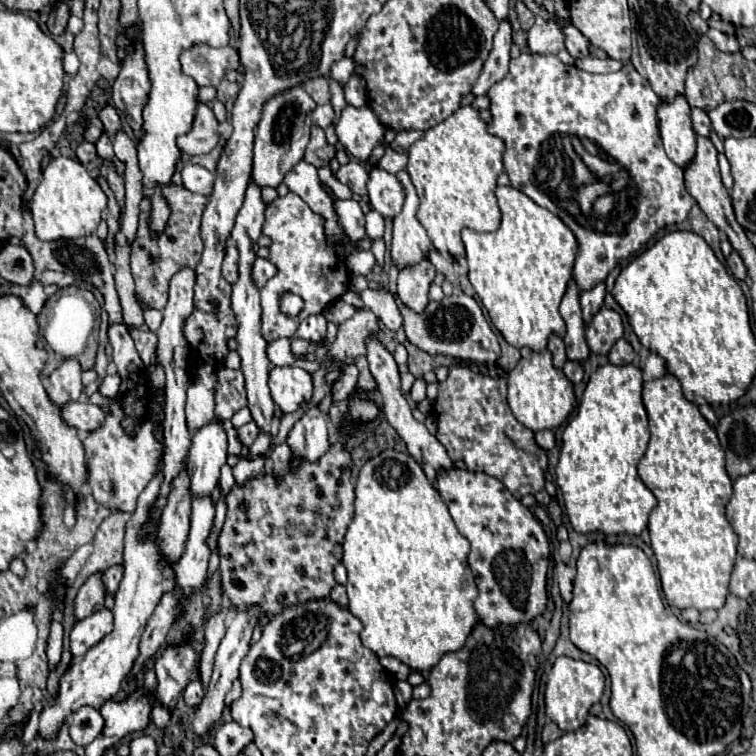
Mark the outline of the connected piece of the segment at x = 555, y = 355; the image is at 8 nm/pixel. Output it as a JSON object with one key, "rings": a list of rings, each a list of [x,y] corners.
{"rings":[[[558,338],[556,342],[550,342],[548,344],[548,352],[552,354],[552,360],[554,360],[554,366],[560,370],[566,362],[566,348],[564,348],[564,342],[562,338]]]}

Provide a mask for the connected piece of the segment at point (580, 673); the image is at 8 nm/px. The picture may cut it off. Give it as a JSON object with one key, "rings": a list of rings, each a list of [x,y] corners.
{"rings":[[[568,656],[556,658],[550,674],[548,674],[548,684],[544,692],[544,702],[546,702],[546,716],[556,722],[556,726],[562,732],[574,732],[584,726],[588,710],[592,704],[600,702],[602,692],[604,692],[604,674],[596,664],[586,664],[582,660],[574,660]]]}

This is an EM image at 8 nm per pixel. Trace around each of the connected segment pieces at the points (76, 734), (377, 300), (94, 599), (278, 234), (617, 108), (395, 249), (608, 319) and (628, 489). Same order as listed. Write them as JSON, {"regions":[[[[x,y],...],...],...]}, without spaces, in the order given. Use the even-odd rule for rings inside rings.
{"regions":[[[[82,706],[80,710],[76,710],[68,720],[66,720],[68,728],[70,728],[70,736],[78,746],[88,746],[102,730],[104,726],[104,718],[100,716],[100,712],[96,708],[90,706]]],[[[392,268],[386,276],[386,286],[382,290],[364,290],[360,298],[364,304],[376,314],[378,320],[384,322],[384,326],[392,332],[398,332],[404,326],[404,318],[398,310],[396,298],[394,298],[394,282],[396,282],[396,268]]],[[[100,574],[90,576],[90,578],[82,584],[82,588],[80,588],[80,592],[78,592],[76,600],[74,600],[76,620],[84,620],[84,618],[92,616],[94,612],[98,612],[100,606],[104,606],[104,598],[106,598],[106,592],[102,590]]],[[[288,192],[286,196],[278,196],[274,202],[266,204],[266,222],[262,226],[262,234],[266,234],[272,240],[268,260],[278,268],[278,274],[274,278],[270,278],[266,282],[266,286],[260,290],[262,292],[262,306],[264,306],[262,308],[262,336],[268,342],[276,340],[276,338],[282,338],[282,336],[294,338],[296,330],[298,330],[298,324],[306,316],[322,314],[332,302],[336,302],[350,288],[350,272],[346,268],[346,258],[350,256],[350,252],[354,252],[358,248],[356,244],[360,240],[364,240],[364,236],[366,236],[364,212],[362,212],[362,208],[360,208],[360,204],[356,200],[340,200],[334,194],[332,194],[332,200],[334,200],[334,212],[338,216],[338,226],[344,230],[344,238],[340,238],[340,240],[330,240],[326,236],[326,232],[324,232],[326,220],[320,214],[314,214],[310,210],[310,206],[306,206],[306,202],[298,194],[294,194],[294,192]],[[282,292],[294,292],[294,294],[298,294],[304,300],[304,308],[302,308],[302,312],[296,318],[288,318],[288,316],[284,316],[278,310],[278,296]]],[[[522,52],[518,58],[510,60],[508,74],[488,90],[488,98],[488,110],[492,114],[488,122],[488,132],[504,140],[504,168],[510,176],[512,186],[524,192],[536,204],[556,214],[578,238],[574,280],[578,282],[580,290],[588,290],[598,282],[604,282],[608,272],[612,272],[620,262],[626,262],[628,258],[638,254],[658,230],[670,224],[684,222],[690,208],[696,204],[684,186],[684,172],[670,162],[662,148],[656,116],[660,98],[654,94],[650,82],[646,82],[646,78],[642,78],[630,62],[624,64],[618,72],[590,74],[576,66],[562,64],[554,54],[540,56],[532,52]],[[554,136],[588,138],[628,172],[630,182],[620,192],[606,194],[610,202],[606,204],[606,214],[596,212],[596,202],[584,204],[582,192],[572,188],[566,176],[554,176],[552,166],[558,164],[554,152]]],[[[400,170],[396,178],[402,184],[404,190],[404,206],[398,218],[394,218],[394,232],[392,232],[392,264],[398,270],[404,270],[406,266],[416,266],[422,258],[428,256],[432,242],[422,228],[422,224],[416,218],[418,212],[418,194],[414,184],[410,182],[410,176],[406,170]]],[[[602,306],[594,318],[596,320],[592,320],[590,326],[586,328],[586,340],[588,340],[588,346],[594,354],[606,356],[610,352],[610,348],[624,334],[622,318],[618,312],[610,310],[606,306]]],[[[634,364],[600,366],[588,380],[576,416],[568,422],[562,434],[562,450],[556,466],[556,484],[562,490],[566,514],[578,534],[600,532],[606,536],[640,536],[648,528],[650,512],[656,508],[654,494],[640,480],[636,466],[646,452],[650,440],[648,414],[642,402],[642,372]]]]}

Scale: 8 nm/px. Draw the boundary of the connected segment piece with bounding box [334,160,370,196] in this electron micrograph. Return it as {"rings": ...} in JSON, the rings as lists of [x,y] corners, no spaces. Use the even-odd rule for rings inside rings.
{"rings":[[[350,160],[348,164],[340,166],[338,172],[334,172],[334,178],[340,180],[342,184],[346,184],[354,194],[366,194],[366,184],[370,174],[364,170],[364,166],[356,160]]]}

